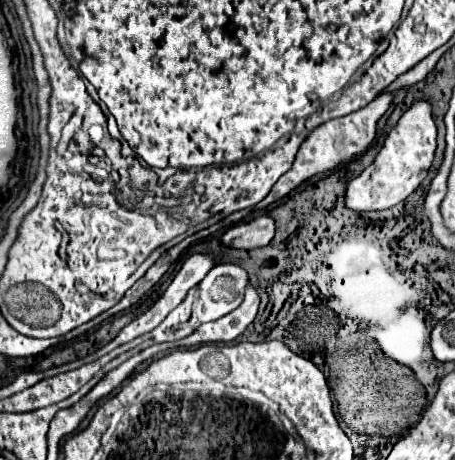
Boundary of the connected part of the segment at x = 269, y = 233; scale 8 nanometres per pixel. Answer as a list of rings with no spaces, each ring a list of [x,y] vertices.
[[[261,215],[249,223],[241,223],[227,229],[221,241],[229,247],[253,249],[269,245],[273,237],[275,237],[275,219],[271,219],[271,215]]]

